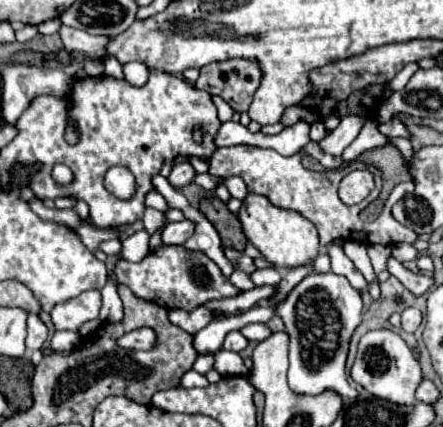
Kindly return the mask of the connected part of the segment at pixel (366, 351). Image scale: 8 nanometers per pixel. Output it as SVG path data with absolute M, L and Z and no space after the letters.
M385 328L371 330L361 338L357 358L351 368L351 376L369 394L389 400L393 404L405 404L405 406L413 406L417 402L415 390L423 380L421 366L413 358L409 346L403 342L403 338L399 334L395 334L393 330L385 330Z

